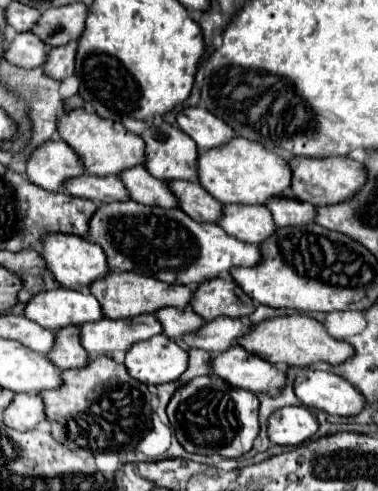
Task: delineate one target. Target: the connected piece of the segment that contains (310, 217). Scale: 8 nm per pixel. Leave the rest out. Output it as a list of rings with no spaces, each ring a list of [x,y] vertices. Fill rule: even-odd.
[[[272,198],[266,202],[278,226],[306,226],[316,222],[316,206],[292,198]]]

